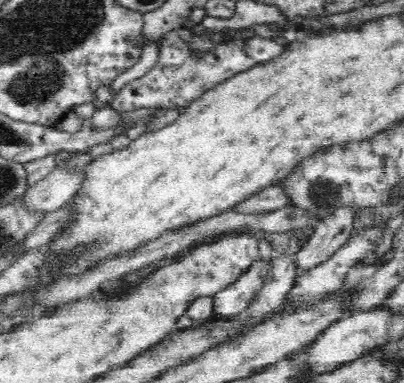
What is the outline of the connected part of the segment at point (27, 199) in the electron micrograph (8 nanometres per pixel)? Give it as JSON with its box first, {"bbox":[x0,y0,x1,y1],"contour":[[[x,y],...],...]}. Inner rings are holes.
{"bbox":[22,164,84,213],"contour":[[[61,164],[45,179],[30,185],[22,196],[22,209],[27,213],[53,213],[72,200],[84,172]]]}

